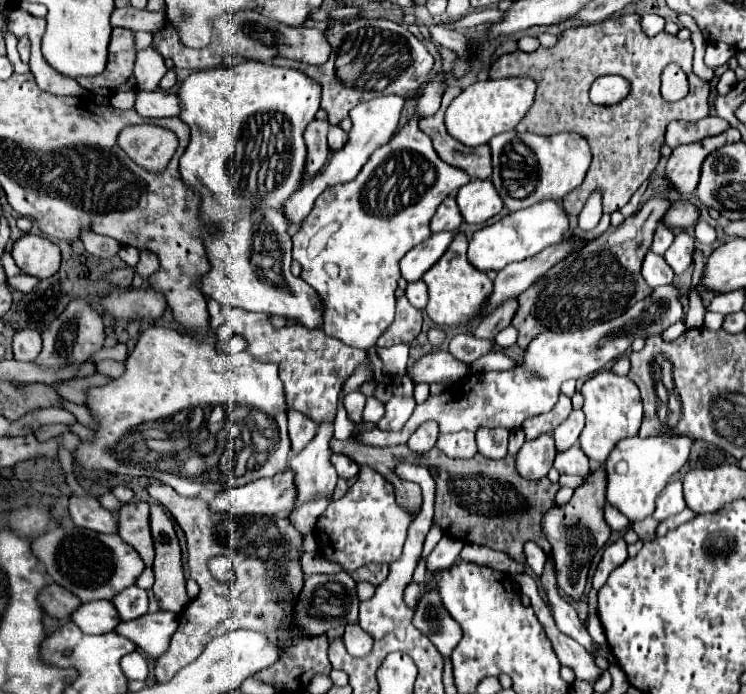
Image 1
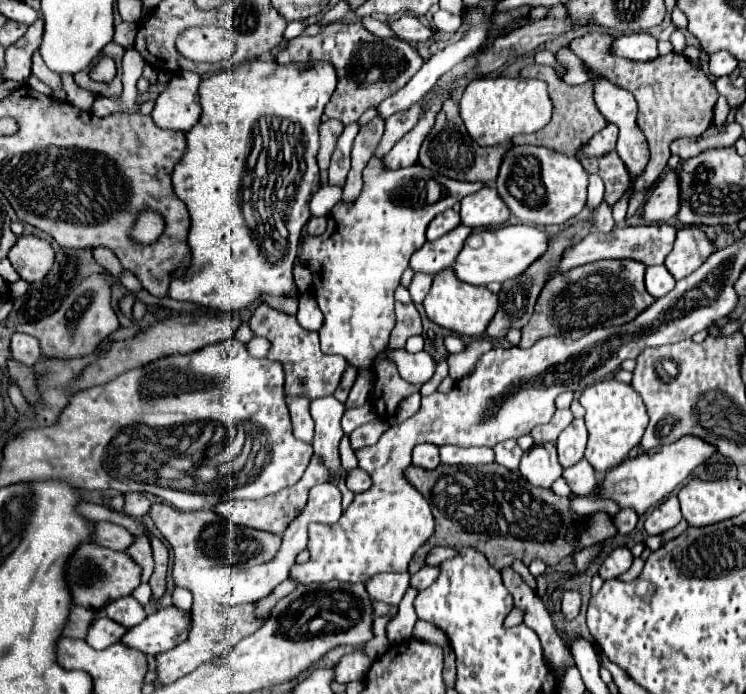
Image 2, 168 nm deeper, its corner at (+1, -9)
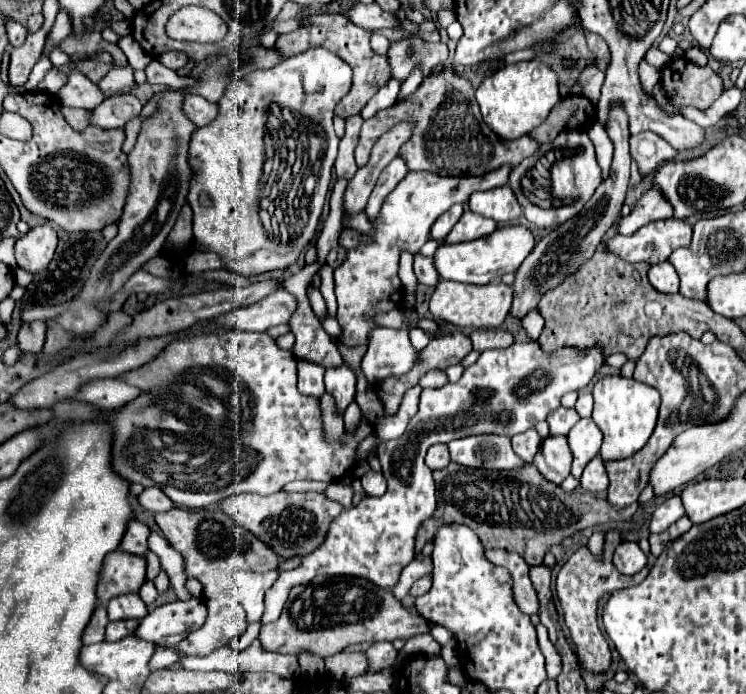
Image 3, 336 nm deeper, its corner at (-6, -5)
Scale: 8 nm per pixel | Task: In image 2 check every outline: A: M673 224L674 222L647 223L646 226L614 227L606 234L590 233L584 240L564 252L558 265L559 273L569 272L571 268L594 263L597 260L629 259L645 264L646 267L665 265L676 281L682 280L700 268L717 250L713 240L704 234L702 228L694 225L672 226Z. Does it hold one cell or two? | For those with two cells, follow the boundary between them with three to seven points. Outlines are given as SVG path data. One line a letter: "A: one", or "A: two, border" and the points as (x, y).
A: two, border (678, 226), (673, 245), (665, 256), (664, 264)

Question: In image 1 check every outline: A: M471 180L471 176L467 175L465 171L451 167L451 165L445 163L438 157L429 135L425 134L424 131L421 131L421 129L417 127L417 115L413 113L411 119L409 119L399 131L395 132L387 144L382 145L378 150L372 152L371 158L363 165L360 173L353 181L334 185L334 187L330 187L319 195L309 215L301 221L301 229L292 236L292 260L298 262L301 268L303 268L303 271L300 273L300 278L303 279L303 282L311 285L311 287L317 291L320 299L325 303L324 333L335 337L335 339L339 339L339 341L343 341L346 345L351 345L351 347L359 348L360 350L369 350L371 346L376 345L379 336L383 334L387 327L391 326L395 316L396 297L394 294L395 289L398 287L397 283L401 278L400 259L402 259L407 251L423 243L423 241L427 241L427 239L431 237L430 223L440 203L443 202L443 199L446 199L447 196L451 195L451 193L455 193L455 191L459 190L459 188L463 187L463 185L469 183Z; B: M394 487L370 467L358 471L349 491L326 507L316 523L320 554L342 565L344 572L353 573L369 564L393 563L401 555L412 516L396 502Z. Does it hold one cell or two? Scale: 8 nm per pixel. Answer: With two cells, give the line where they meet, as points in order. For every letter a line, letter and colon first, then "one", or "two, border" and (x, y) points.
A: one
B: one

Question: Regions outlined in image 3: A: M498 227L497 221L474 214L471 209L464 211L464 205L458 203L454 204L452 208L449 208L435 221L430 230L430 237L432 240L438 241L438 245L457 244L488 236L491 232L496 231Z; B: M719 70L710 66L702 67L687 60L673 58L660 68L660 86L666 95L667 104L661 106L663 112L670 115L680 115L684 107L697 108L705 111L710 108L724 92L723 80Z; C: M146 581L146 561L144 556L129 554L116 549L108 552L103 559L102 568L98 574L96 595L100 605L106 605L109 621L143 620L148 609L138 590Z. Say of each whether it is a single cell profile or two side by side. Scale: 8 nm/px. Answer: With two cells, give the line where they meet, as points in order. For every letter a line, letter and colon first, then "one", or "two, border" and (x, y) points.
A: two, border (464, 211), (445, 237), (438, 241)
B: one
C: two, border (137, 593), (130, 592), (117, 595), (105, 604)

